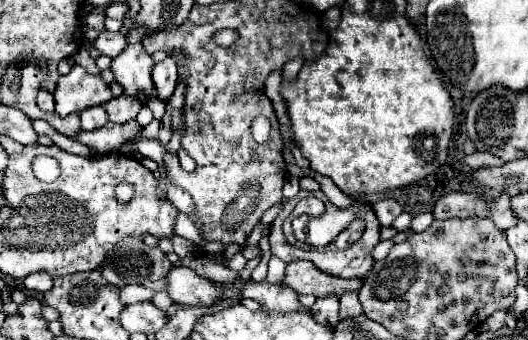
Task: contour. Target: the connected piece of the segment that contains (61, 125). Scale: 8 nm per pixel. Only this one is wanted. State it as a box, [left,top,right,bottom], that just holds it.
[33,108,81,138]

